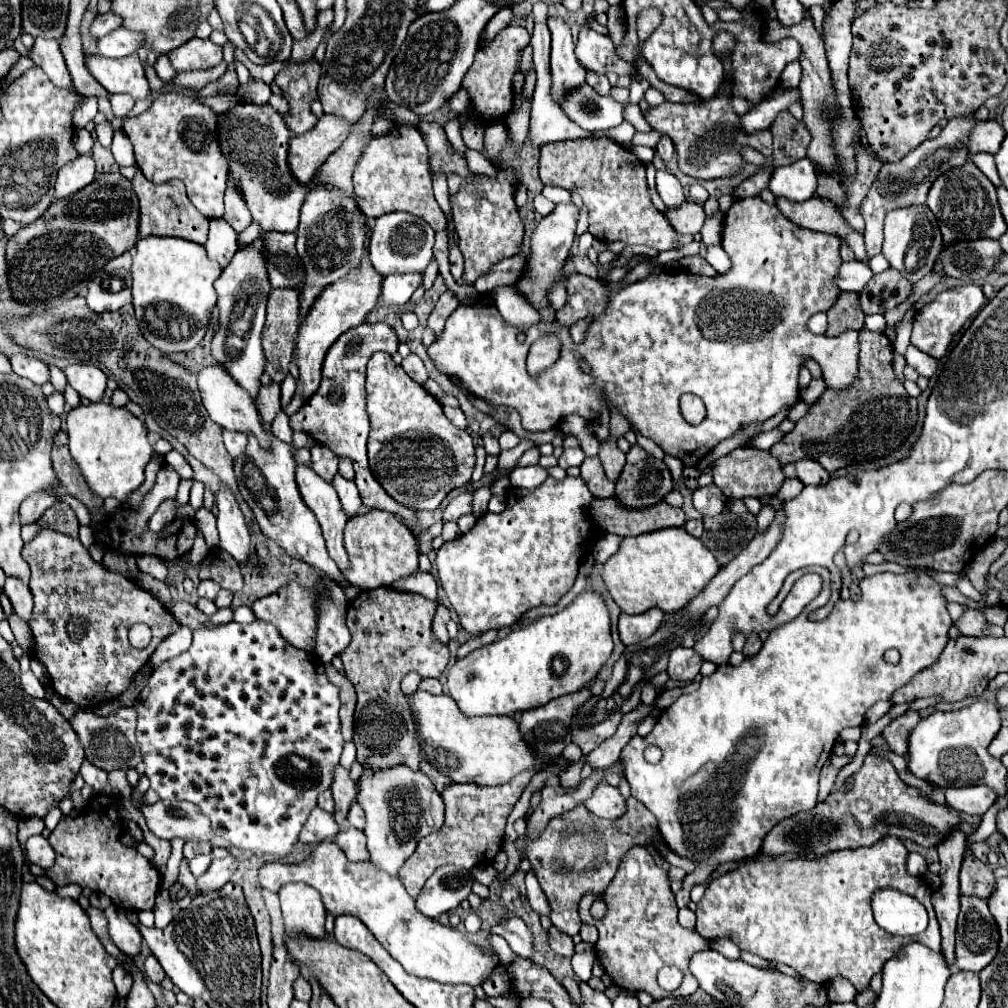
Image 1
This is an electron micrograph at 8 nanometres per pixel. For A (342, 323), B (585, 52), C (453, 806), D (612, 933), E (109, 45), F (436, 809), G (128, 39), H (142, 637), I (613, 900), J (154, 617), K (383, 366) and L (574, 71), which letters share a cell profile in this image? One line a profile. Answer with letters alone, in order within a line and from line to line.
A
B
C
D I
E G
F
H
J
K
L

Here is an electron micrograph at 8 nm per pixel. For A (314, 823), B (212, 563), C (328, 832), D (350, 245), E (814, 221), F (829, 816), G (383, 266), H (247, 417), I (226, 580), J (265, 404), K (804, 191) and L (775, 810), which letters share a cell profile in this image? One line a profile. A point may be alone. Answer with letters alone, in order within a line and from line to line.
A C
B I
D
E
F
G
H
J
K
L

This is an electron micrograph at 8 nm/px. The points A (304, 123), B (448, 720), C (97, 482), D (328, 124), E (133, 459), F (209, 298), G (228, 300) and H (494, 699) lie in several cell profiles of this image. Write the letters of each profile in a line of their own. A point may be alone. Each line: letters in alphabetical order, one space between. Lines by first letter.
A
B
C E
D
F
G
H

